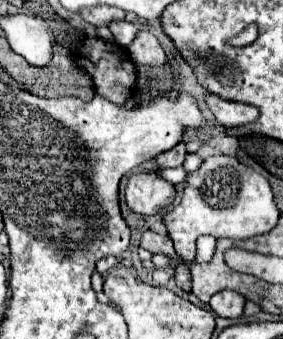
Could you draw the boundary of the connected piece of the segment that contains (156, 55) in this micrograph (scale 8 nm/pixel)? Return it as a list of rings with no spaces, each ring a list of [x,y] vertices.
[[[139,30],[127,50],[129,50],[133,62],[141,64],[141,66],[163,66],[167,62],[163,48],[159,46],[157,38],[151,32]]]

